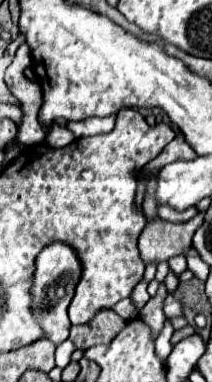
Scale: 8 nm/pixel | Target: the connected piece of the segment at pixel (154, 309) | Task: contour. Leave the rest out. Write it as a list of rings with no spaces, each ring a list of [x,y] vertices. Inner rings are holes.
[[[161,283],[157,295],[149,299],[149,305],[145,305],[143,311],[139,311],[139,317],[141,317],[143,323],[149,325],[153,339],[159,337],[159,333],[161,333],[161,329],[163,329],[163,325],[165,325],[165,315],[163,315],[163,297],[165,297],[165,295],[167,295],[167,289],[165,289],[165,285]]]

